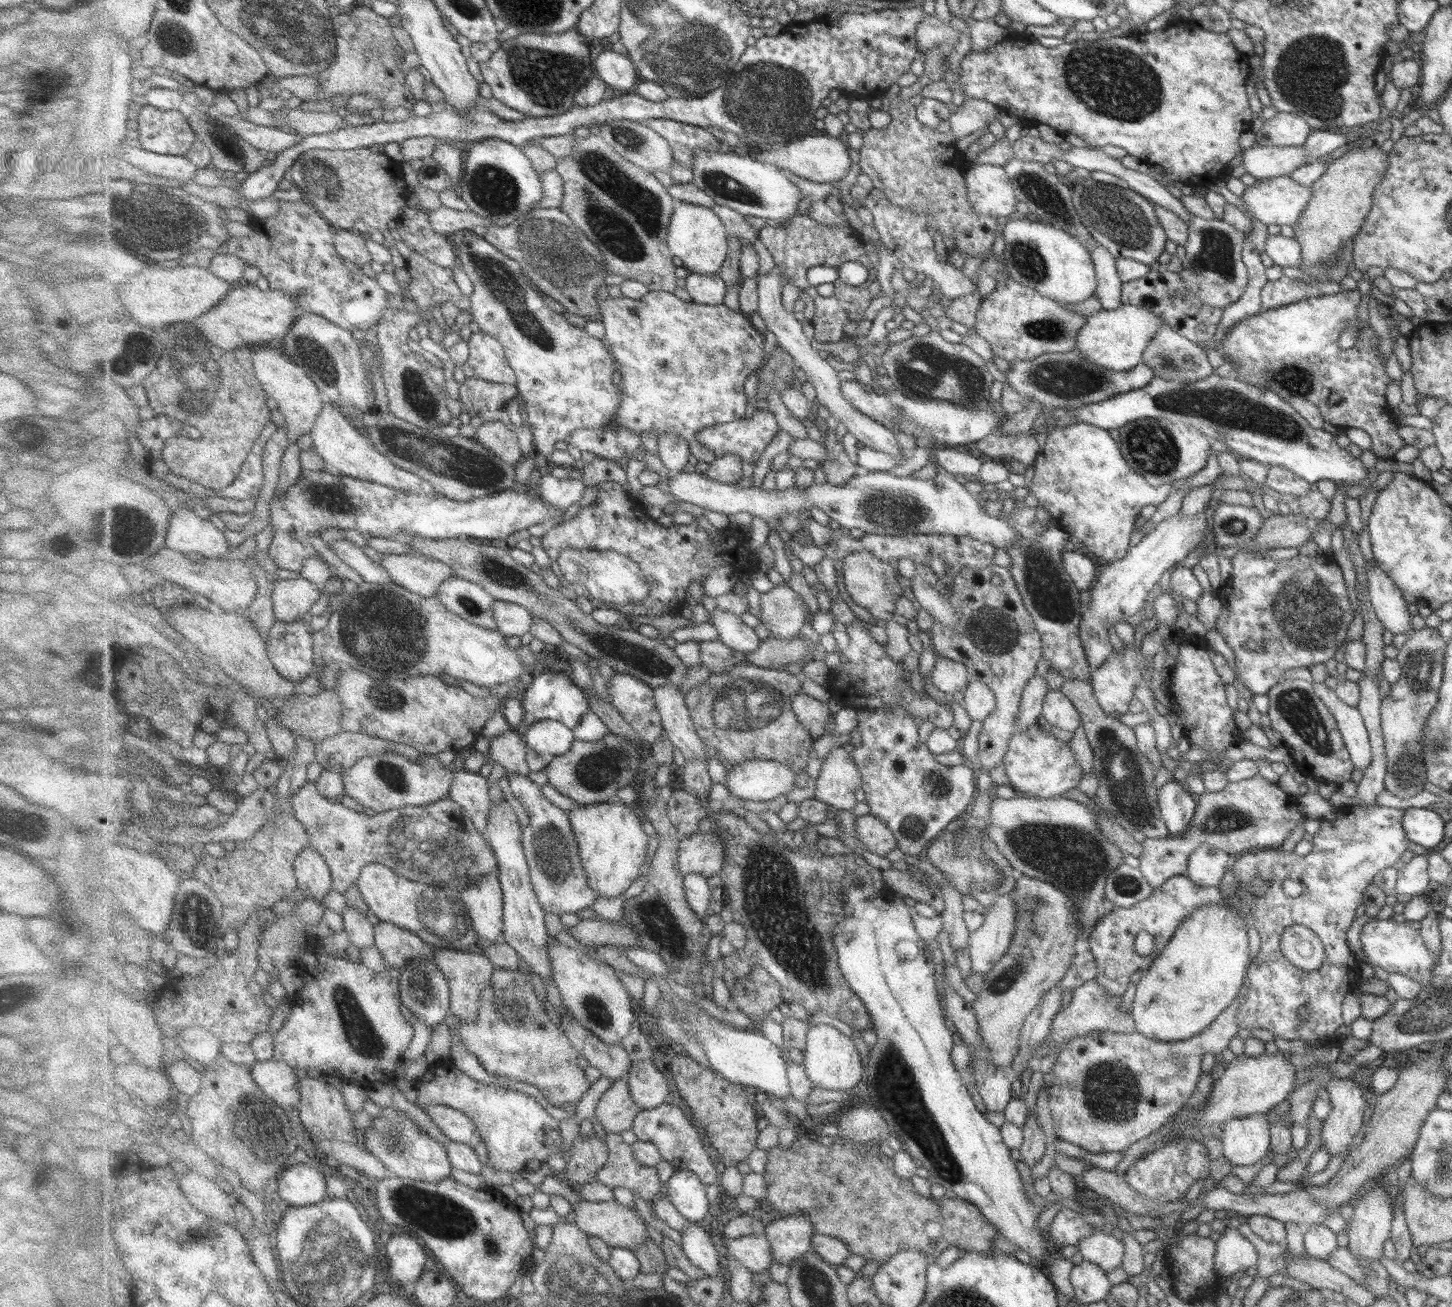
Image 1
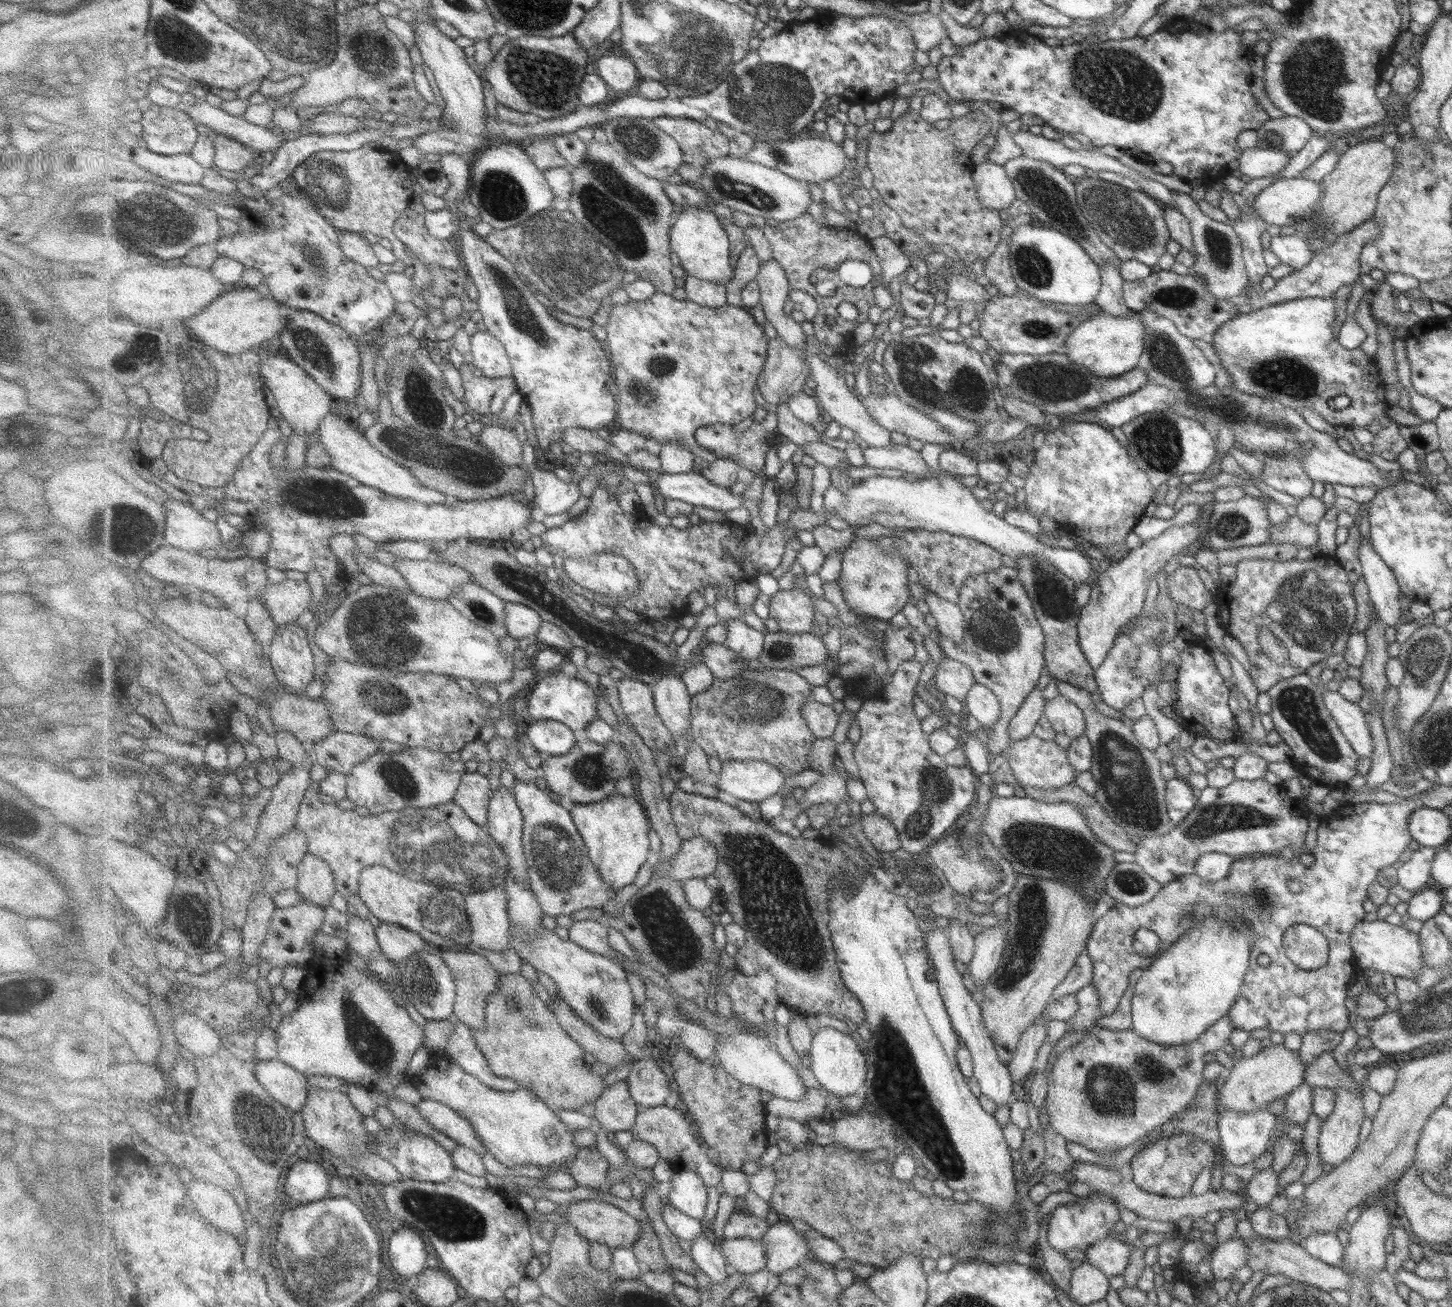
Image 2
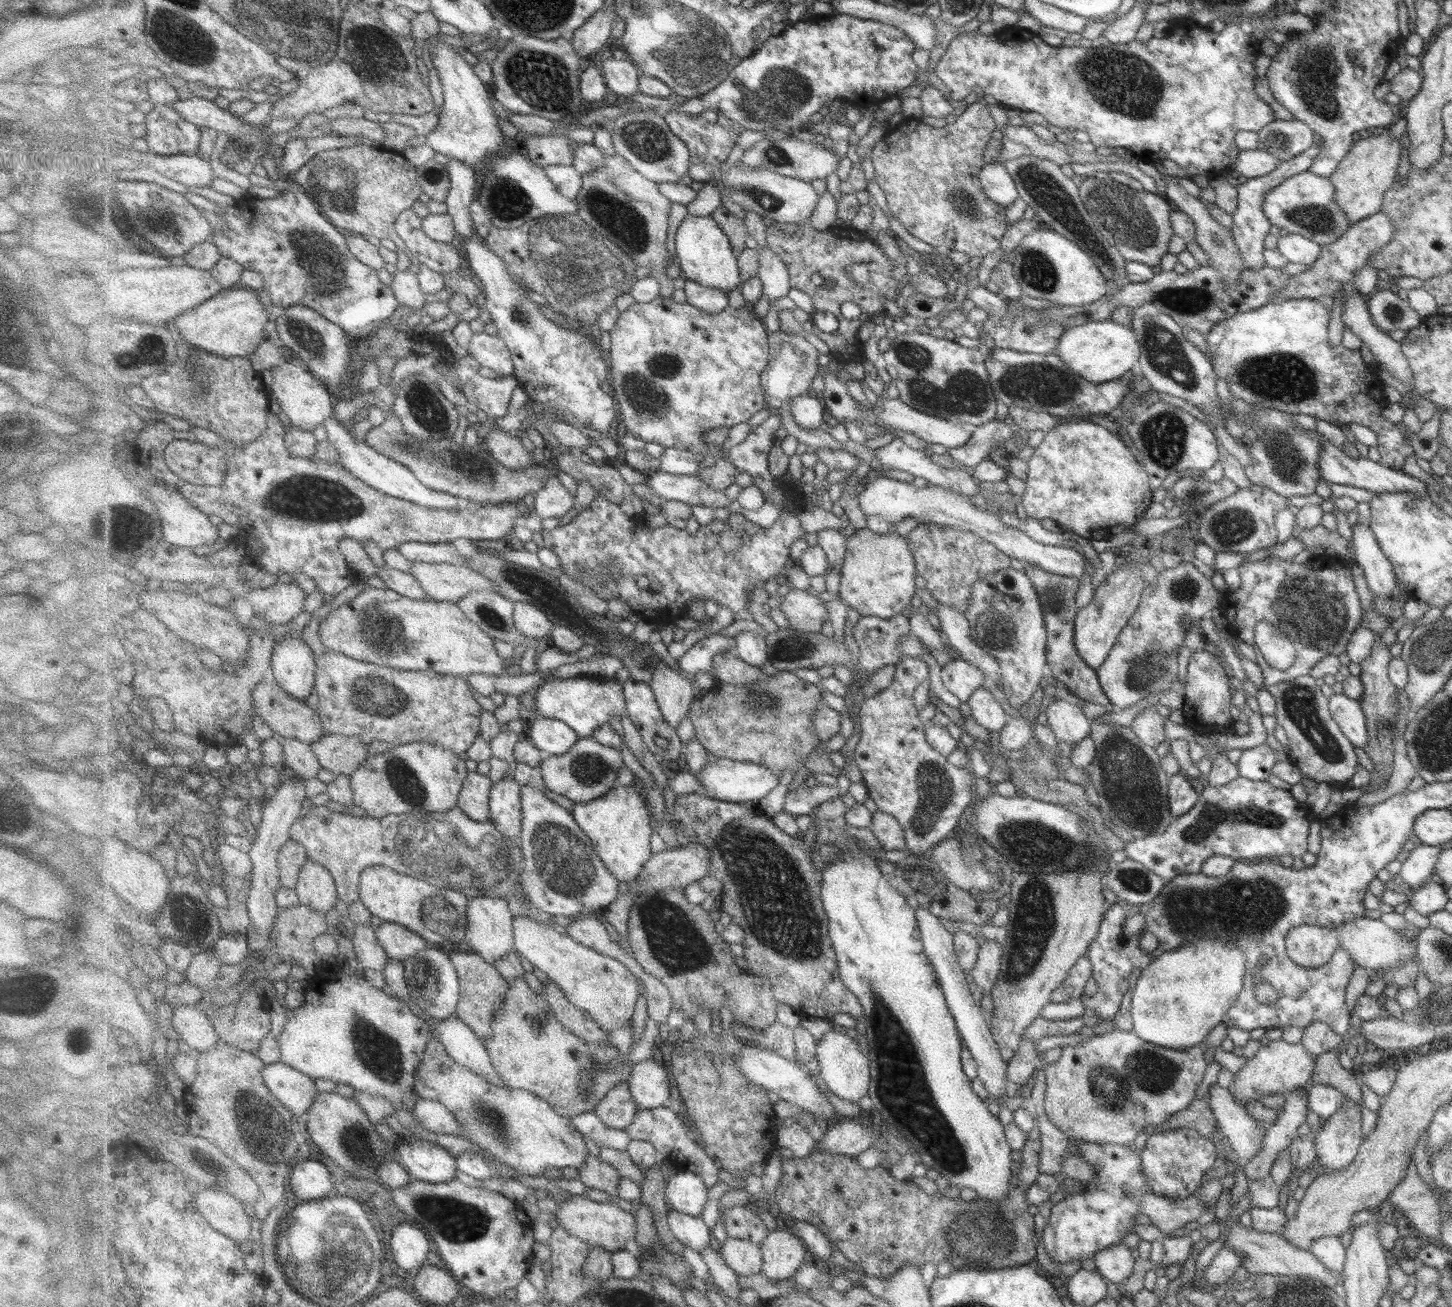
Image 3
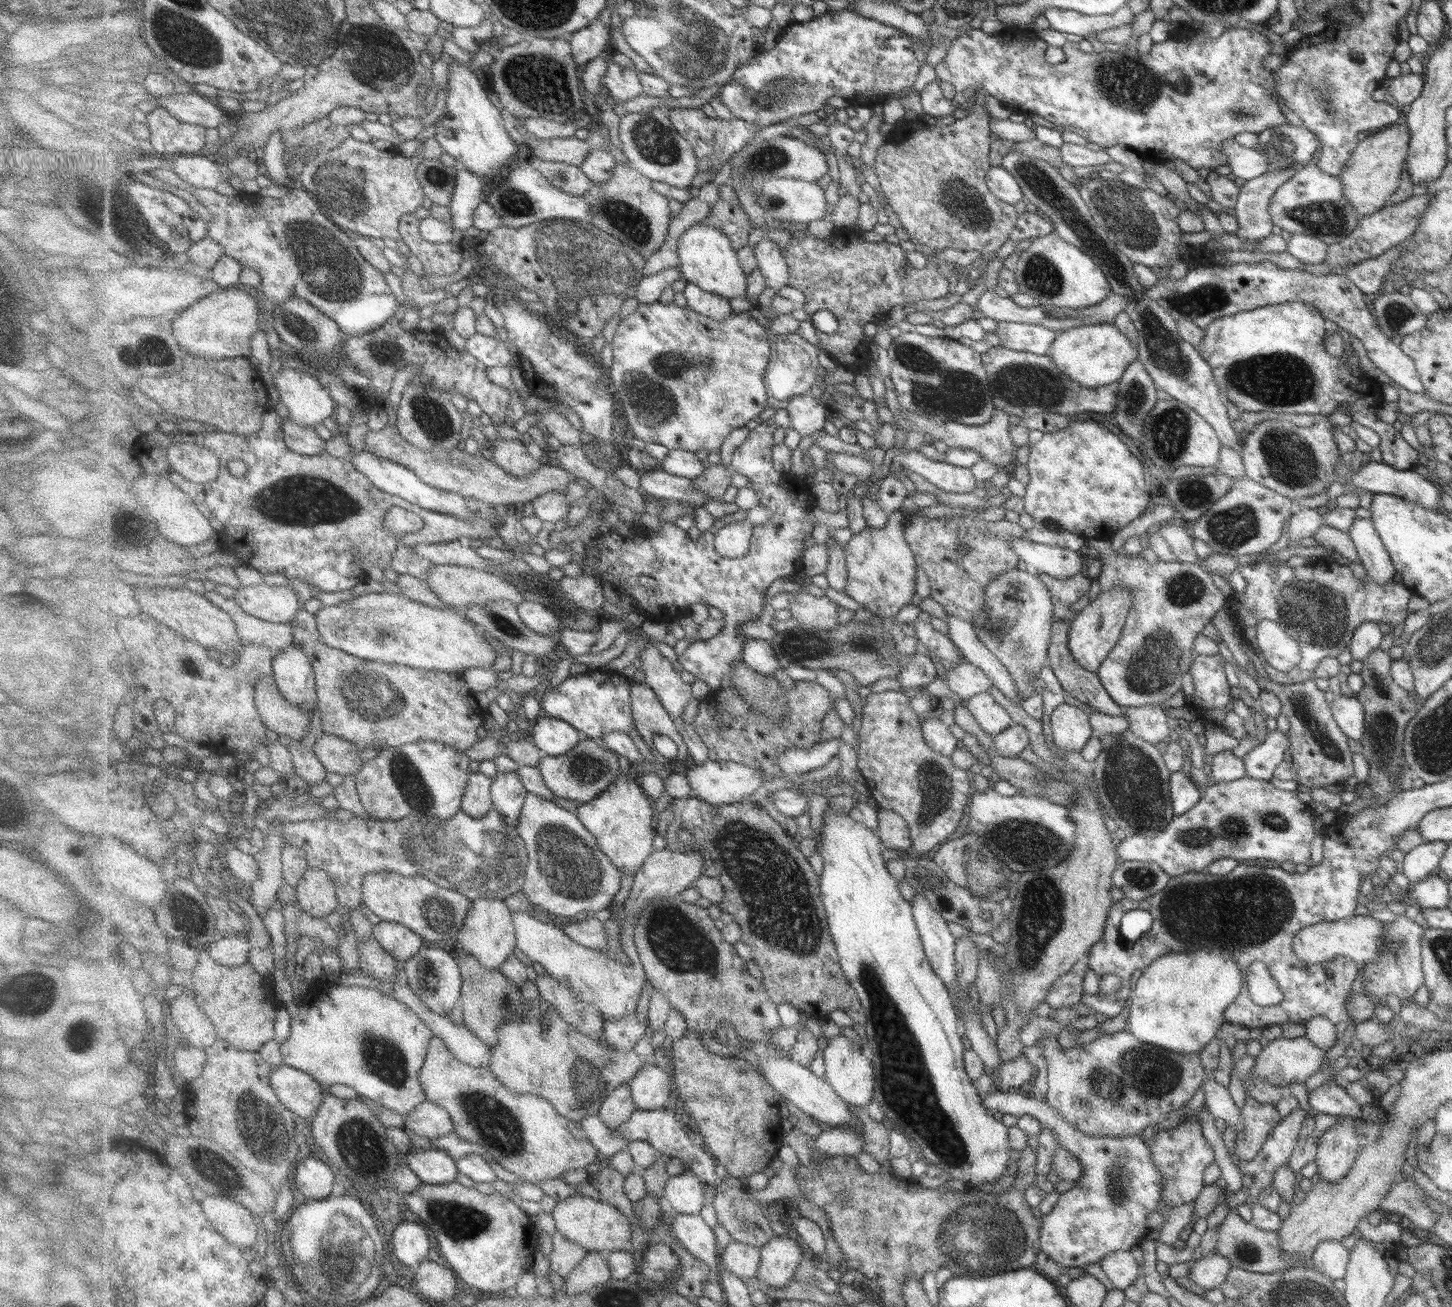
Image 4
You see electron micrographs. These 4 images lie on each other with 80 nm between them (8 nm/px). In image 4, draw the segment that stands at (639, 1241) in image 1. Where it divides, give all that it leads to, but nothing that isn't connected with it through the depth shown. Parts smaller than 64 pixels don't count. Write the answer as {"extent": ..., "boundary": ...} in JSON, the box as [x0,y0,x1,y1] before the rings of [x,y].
{"extent":[553,1195,632,1252],"boundary":[[[578,1195],[558,1201],[553,1209],[554,1226],[567,1240],[582,1246],[589,1252],[615,1252],[625,1250],[632,1240],[632,1224],[618,1207],[605,1203],[601,1199]]]}

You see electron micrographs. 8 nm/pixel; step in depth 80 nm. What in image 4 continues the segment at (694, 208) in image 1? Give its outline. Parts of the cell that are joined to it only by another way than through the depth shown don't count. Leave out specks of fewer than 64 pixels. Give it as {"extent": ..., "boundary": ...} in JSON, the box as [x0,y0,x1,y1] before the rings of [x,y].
{"extent":[678,222,748,301],"boundary":[[[700,222],[689,228],[678,241],[680,254],[678,268],[688,283],[696,283],[699,288],[718,294],[729,301],[740,296],[747,297],[748,274],[742,269],[738,248],[723,231],[709,226],[706,222]]]}

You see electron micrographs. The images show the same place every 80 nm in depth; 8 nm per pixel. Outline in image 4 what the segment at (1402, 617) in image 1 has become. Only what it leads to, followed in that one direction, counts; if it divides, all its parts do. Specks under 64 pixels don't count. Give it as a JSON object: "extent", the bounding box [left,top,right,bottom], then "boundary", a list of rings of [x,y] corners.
{"extent":[1346,517,1395,585],"boundary":[[[1354,517],[1346,533],[1356,550],[1359,563],[1374,583],[1384,585],[1384,582],[1395,577],[1394,566],[1369,519]]]}

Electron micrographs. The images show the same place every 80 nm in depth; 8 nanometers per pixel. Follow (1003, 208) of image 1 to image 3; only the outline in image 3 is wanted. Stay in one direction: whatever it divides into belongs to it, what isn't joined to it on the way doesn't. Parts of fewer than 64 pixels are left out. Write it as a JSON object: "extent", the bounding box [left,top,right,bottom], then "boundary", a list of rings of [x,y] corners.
{"extent":[980,163,1017,207],"boundary":[[[1003,163],[986,164],[980,174],[983,188],[988,197],[1004,207],[1009,206],[1017,198],[1017,184],[1005,169]]]}

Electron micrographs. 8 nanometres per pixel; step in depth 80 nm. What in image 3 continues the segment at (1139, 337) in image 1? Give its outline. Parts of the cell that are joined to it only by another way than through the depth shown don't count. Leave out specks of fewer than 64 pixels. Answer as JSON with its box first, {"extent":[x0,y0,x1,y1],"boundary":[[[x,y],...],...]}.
{"extent":[1055,318,1139,384],"boundary":[[[1110,318],[1067,327],[1057,348],[1055,355],[1059,356],[1059,361],[1066,364],[1071,373],[1091,384],[1102,384],[1125,376],[1139,357],[1139,343],[1131,326],[1121,326]]]}

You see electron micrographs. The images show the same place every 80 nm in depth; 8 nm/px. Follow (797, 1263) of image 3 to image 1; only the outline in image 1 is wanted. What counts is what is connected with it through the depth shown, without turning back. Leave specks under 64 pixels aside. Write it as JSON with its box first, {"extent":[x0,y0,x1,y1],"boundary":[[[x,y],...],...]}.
{"extent":[766,1214,815,1264],"boundary":[[[805,1214],[780,1215],[766,1226],[772,1257],[777,1264],[793,1264],[813,1248],[815,1224]]]}

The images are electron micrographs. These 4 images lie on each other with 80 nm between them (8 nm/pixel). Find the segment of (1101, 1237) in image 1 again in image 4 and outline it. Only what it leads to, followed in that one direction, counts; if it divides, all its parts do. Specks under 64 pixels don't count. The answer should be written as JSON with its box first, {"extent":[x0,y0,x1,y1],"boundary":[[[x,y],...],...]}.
{"extent":[1099,1250,1140,1291],"boundary":[[[1118,1250],[1118,1252],[1108,1254],[1102,1258],[1099,1266],[1113,1285],[1113,1289],[1121,1291],[1131,1286],[1140,1272],[1140,1263],[1134,1261],[1133,1256],[1127,1250]]]}

